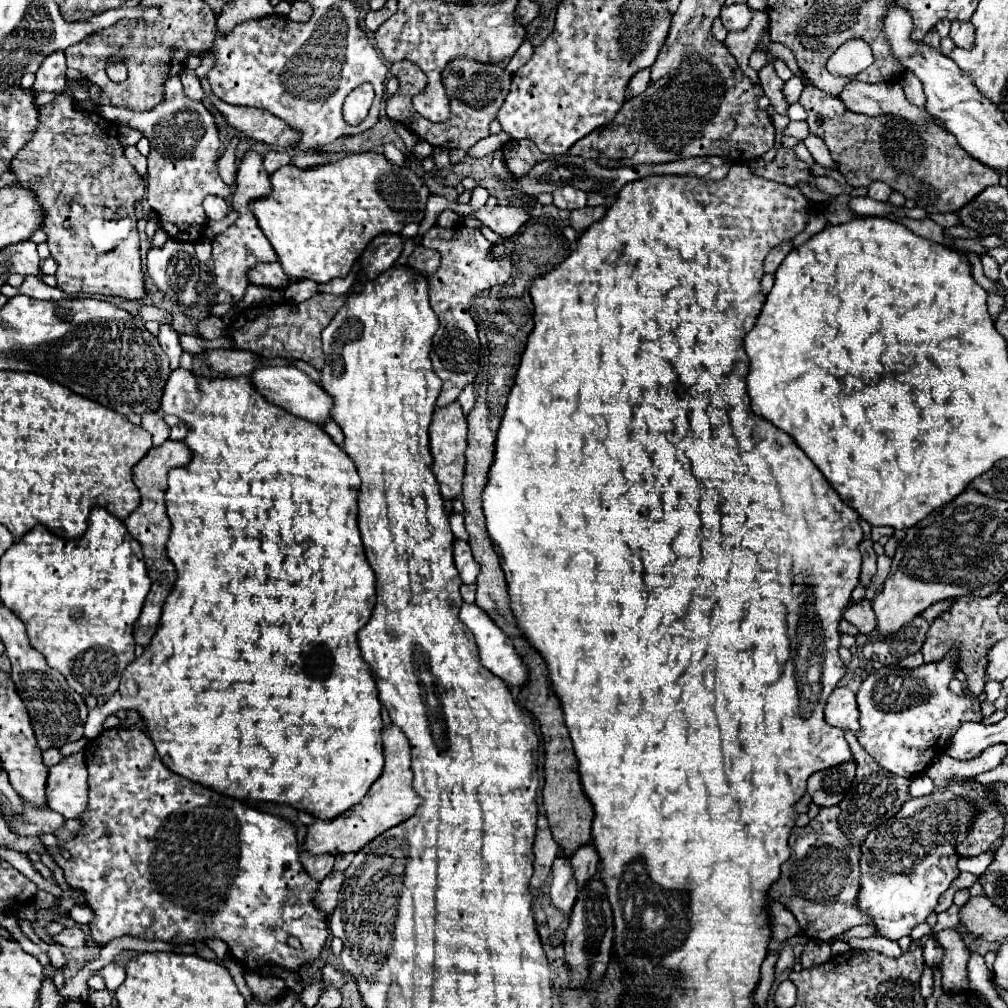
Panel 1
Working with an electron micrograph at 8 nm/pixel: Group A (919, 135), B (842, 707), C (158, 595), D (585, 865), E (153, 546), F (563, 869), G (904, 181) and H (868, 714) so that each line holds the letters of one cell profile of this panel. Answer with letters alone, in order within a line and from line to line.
A G
B
C E
D
F
H

